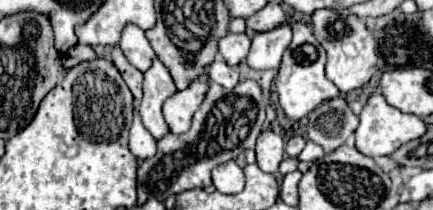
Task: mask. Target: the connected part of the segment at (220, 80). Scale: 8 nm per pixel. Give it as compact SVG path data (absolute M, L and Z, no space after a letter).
M217 58L217 60L207 68L207 74L209 74L209 78L211 78L213 82L217 82L219 86L223 86L223 88L227 88L227 90L235 88L235 84L239 82L239 74L237 74L231 66L227 66L221 58Z

